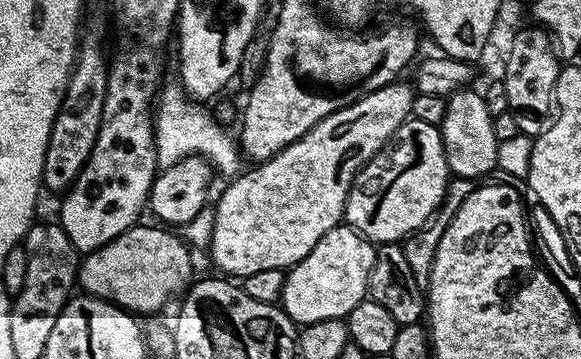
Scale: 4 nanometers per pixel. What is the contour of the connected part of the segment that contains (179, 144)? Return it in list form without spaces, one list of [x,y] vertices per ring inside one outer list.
[[[175,87],[163,89],[158,100],[158,111],[154,116],[157,165],[176,164],[187,156],[203,156],[217,173],[235,173],[235,168],[239,166],[240,160],[242,161],[242,153],[237,141],[228,137],[229,129],[219,124],[203,103],[189,99],[183,87]]]

